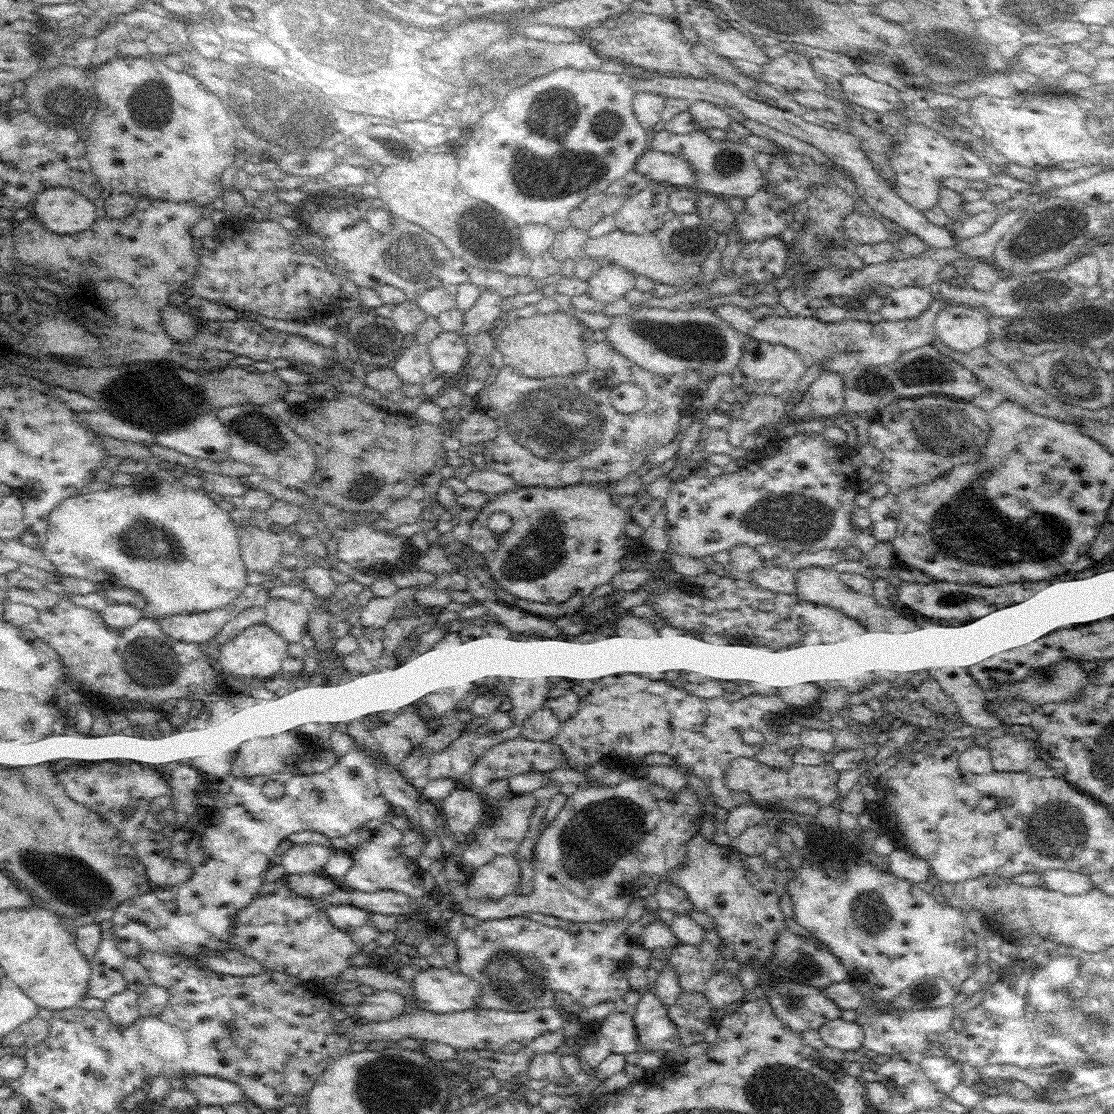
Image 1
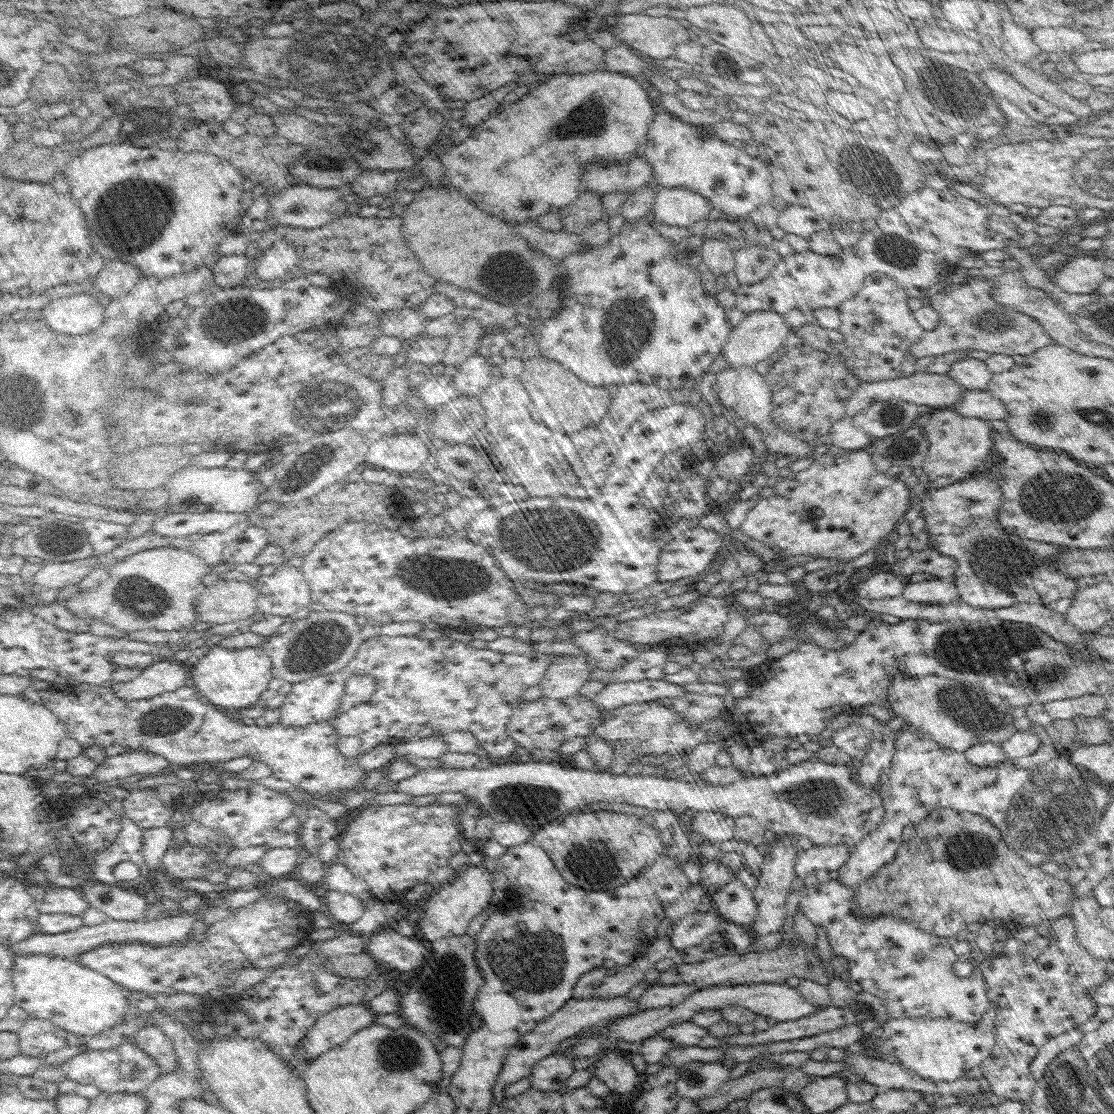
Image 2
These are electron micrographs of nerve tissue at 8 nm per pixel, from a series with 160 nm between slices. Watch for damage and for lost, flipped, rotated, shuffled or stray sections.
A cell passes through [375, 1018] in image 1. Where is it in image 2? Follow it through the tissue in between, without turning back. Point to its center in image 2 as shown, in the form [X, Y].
[335, 1027]

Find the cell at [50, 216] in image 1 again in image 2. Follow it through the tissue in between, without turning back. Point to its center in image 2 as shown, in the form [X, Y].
[81, 315]

